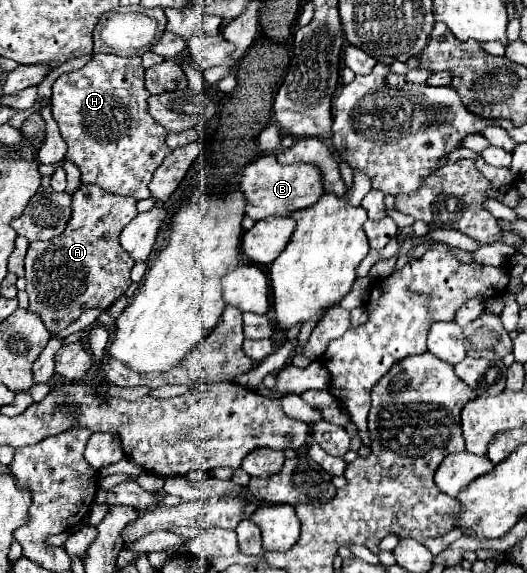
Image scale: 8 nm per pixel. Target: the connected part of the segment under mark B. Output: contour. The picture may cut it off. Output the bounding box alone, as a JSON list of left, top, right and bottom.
[241,156,323,222]

